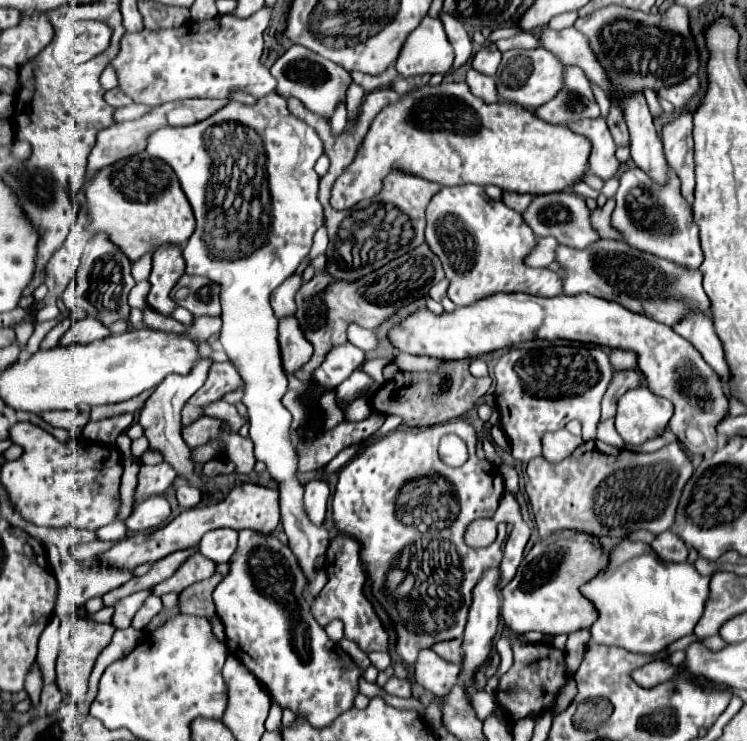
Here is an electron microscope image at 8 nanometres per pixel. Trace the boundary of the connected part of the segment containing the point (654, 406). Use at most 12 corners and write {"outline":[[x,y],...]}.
{"outline":[[638,385],[618,401],[616,431],[630,445],[658,437],[674,407]]}

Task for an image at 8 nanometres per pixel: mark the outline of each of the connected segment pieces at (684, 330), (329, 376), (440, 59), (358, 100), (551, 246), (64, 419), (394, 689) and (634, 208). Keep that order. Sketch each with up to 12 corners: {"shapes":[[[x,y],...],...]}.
{"shapes":[[[688,315],[674,331],[702,353],[730,393],[730,365],[712,319]],[[332,347],[314,371],[324,389],[338,387],[362,367],[364,351]],[[422,19],[408,35],[398,73],[446,75],[452,45],[440,19]],[[356,83],[346,93],[348,121],[356,121],[364,89]],[[554,237],[538,239],[526,257],[530,267],[548,267],[556,261]],[[44,411],[40,417],[52,427],[82,429],[88,413]],[[392,677],[382,691],[410,697],[410,683]],[[668,169],[620,175],[612,227],[656,257],[698,269],[692,205]]]}

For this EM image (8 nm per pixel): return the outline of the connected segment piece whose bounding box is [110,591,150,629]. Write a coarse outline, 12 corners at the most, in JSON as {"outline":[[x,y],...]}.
{"outline":[[138,591],[114,605],[112,625],[130,627],[150,591]]}

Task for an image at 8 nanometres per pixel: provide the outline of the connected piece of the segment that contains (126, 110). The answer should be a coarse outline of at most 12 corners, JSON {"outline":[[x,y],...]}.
{"outline":[[128,105],[116,109],[114,121],[132,121],[152,107]]}

